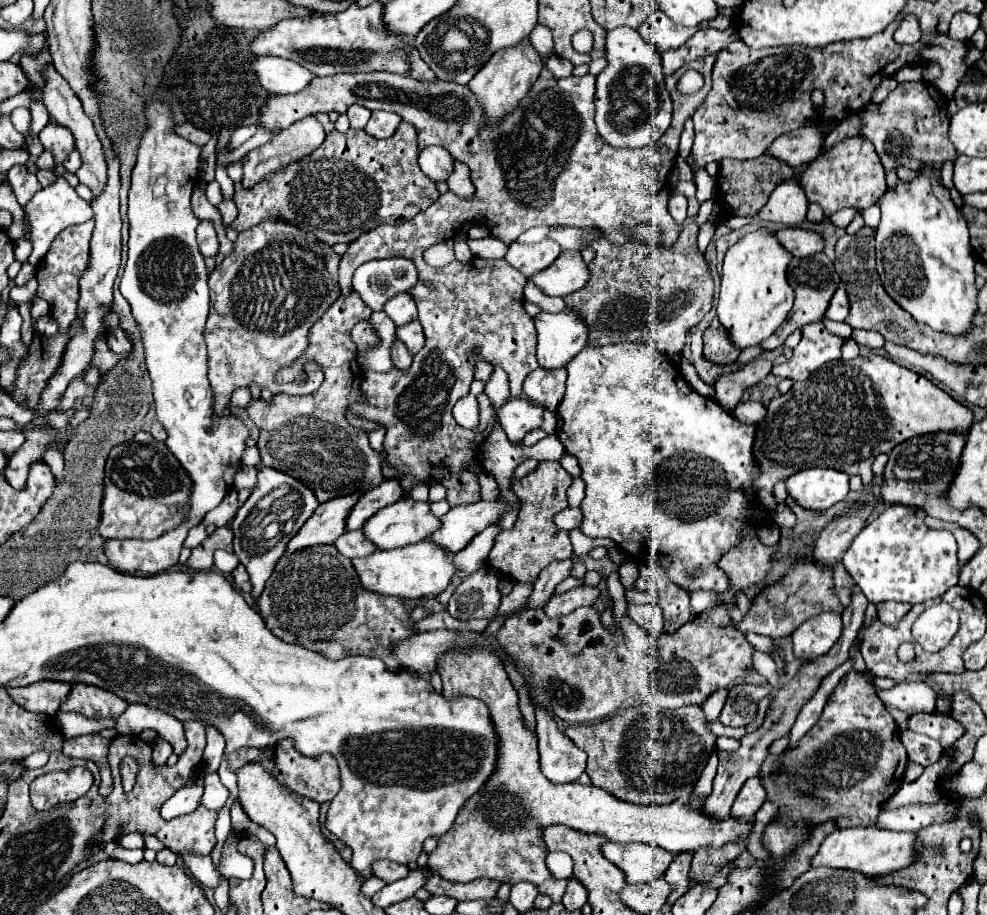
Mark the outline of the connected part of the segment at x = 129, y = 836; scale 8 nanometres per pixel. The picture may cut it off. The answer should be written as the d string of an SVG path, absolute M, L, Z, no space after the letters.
M126 833L126 835L120 835L116 839L116 843L124 849L144 849L144 841L142 841L142 835L140 833Z

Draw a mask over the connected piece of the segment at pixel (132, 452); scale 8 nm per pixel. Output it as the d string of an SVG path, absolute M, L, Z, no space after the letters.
M138 431L132 441L116 445L106 461L106 489L100 521L102 537L152 541L176 529L188 519L192 485L190 475L168 447L150 433Z

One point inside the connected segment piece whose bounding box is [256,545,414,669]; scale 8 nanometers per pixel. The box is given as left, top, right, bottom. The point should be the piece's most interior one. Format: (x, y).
(314, 598)

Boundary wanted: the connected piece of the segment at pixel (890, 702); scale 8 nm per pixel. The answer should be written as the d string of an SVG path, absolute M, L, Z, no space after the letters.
M898 683L890 690L876 689L876 693L888 707L896 707L906 715L914 715L918 711L934 711L936 703L936 695L926 683Z

